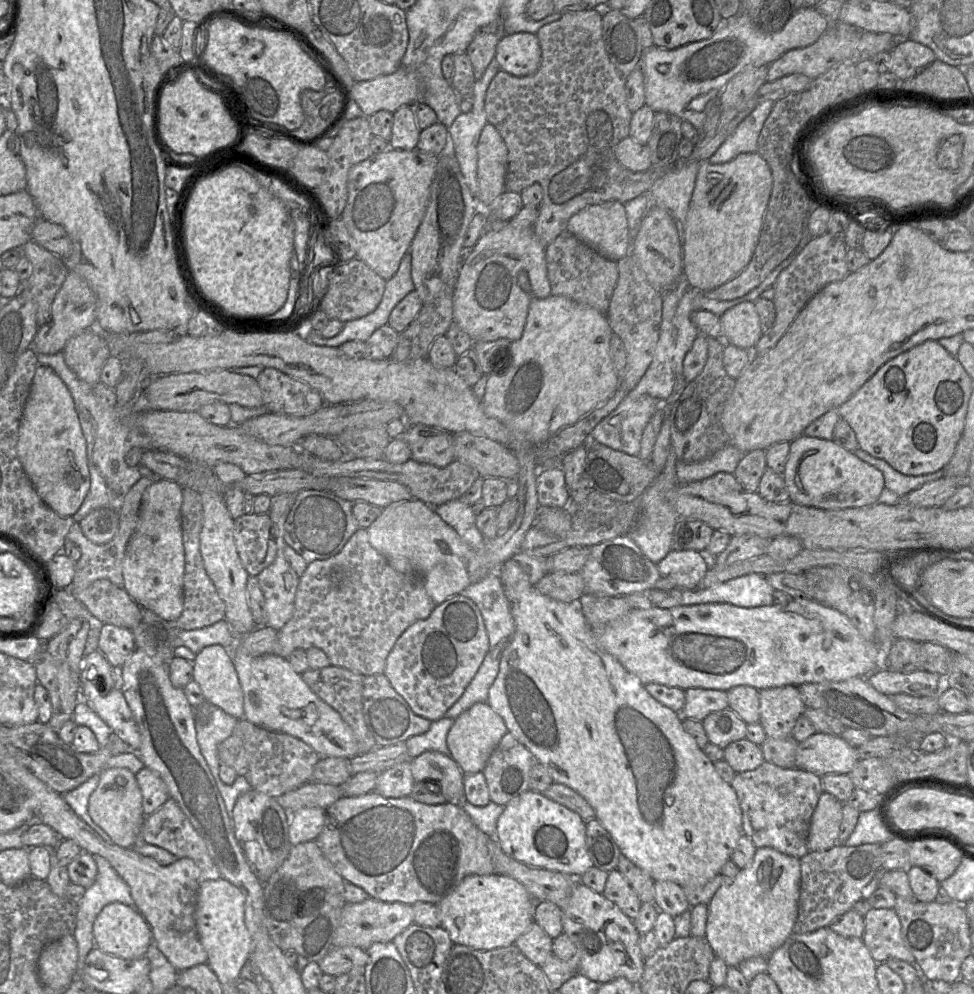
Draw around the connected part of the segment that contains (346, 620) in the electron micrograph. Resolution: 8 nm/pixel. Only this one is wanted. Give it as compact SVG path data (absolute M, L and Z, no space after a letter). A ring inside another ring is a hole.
M359 528L348 540L343 549L336 555L325 559L311 562L304 574L300 577L300 583L295 598L294 614L292 618L278 631L277 642L275 643L274 655L288 658L297 649L308 650L310 648L320 648L328 656L331 665L346 668L354 673L363 676L372 676L384 673L386 659L393 649L400 635L413 623L426 619L434 610L436 604L427 594L423 579L419 575L408 575L396 571L388 560L372 547L369 541L368 529Z

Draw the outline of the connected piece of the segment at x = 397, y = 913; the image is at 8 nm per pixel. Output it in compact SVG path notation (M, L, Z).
M369 896L363 902L345 904L333 939L333 946L356 946L366 951L374 943L392 942L398 934L412 924L414 924L414 912L411 905L383 902Z

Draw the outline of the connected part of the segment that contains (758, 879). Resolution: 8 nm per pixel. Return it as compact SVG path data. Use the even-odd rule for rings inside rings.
M770 847L757 848L751 865L740 869L735 877L725 881L707 905L705 938L715 956L722 959L728 967L738 967L741 962L750 958L768 958L782 946L793 933L798 917L800 882L800 859L785 855Z

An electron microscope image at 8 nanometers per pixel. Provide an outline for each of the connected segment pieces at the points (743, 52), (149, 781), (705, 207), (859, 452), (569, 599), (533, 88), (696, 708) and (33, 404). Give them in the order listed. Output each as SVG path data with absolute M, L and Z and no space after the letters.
M815 7L801 8L793 13L785 26L777 32L767 33L760 30L743 11L724 19L708 39L692 42L675 49L662 49L653 45L645 51L638 63L644 75L645 104L654 112L667 112L690 122L700 133L710 107L727 82L747 68L770 65L791 49L803 48L813 44L828 29L830 22Z
M143 767L135 777L142 794L143 813L149 816L168 800L168 788L160 776L147 767Z
M757 152L741 153L722 164L699 161L699 170L684 227L683 277L698 291L711 291L736 277L750 262L755 251L763 216L772 191L772 173Z
M860 448L855 449L853 453L865 463L878 469L883 474L884 487L900 497L904 497L909 492L921 487L925 483L935 481L944 476L944 469L927 475L905 475L892 468L885 460L873 457Z
M549 572L534 586L541 594L565 603L577 604L581 595L585 593L580 572Z
M586 9L582 11L572 11L562 14L561 18L542 26L536 33L541 47L541 65L539 69L530 76L514 76L504 70L499 70L491 80L485 96L485 112L487 121L495 126L501 134L508 150L507 172L505 176L505 191L520 193L526 187L539 183L542 187L543 197L539 206L538 217L533 224L533 231L538 240L545 246L553 242L557 236L566 230L568 220L587 206L605 201L625 202L648 193L657 179L662 177L666 171L673 166L651 166L643 172L633 172L622 164L615 157L616 145L630 133L630 121L632 112L627 105L625 90L626 80L621 77L617 69L610 61L603 41L602 29L603 9Z
M688 688L685 690L685 704L681 711L682 718L702 721L712 712L727 709L726 691L704 688Z
M48 366L36 369L19 425L17 455L38 496L50 509L63 517L79 510L91 483L86 440L69 389Z

